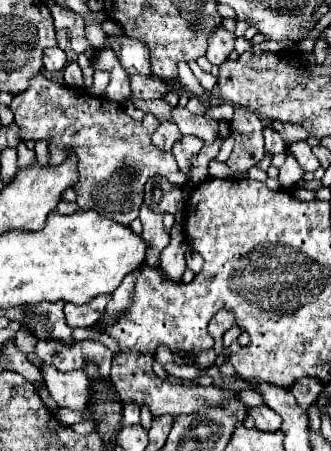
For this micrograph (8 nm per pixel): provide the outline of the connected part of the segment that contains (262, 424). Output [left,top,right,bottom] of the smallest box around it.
[248,405,282,431]

